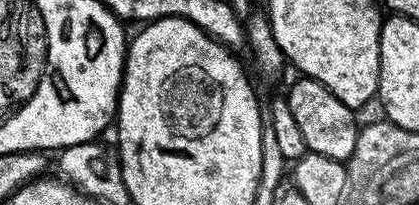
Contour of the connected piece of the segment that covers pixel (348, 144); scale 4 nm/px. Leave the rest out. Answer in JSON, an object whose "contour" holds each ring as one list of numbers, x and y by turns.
{"contour":[[299,77,299,82,290,86,290,94,285,95,285,100,292,108,292,116,300,127,304,136,304,144,311,154,328,156,337,162,346,162,356,148,360,122,357,122,355,111,349,110,341,100,336,97,324,84,314,78]]}

